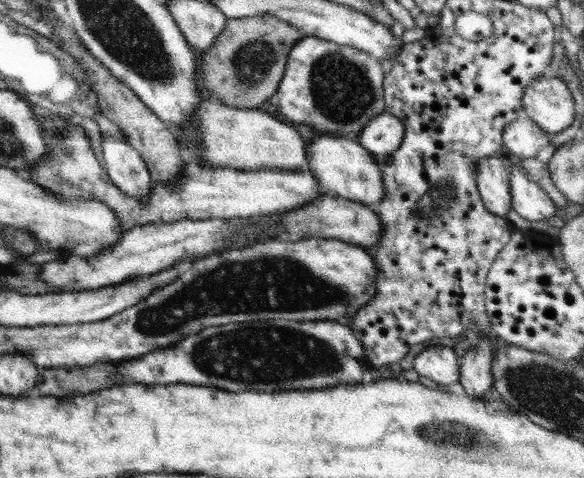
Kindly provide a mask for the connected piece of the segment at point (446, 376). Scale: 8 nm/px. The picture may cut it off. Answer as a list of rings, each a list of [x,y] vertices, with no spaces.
[[[433,347],[424,349],[413,360],[413,369],[419,375],[428,377],[436,383],[448,386],[450,383],[458,383],[460,357],[450,347]]]

